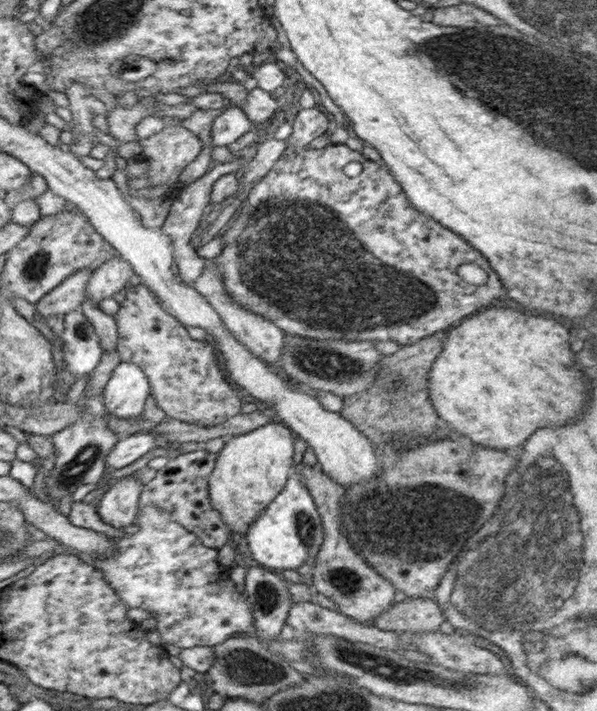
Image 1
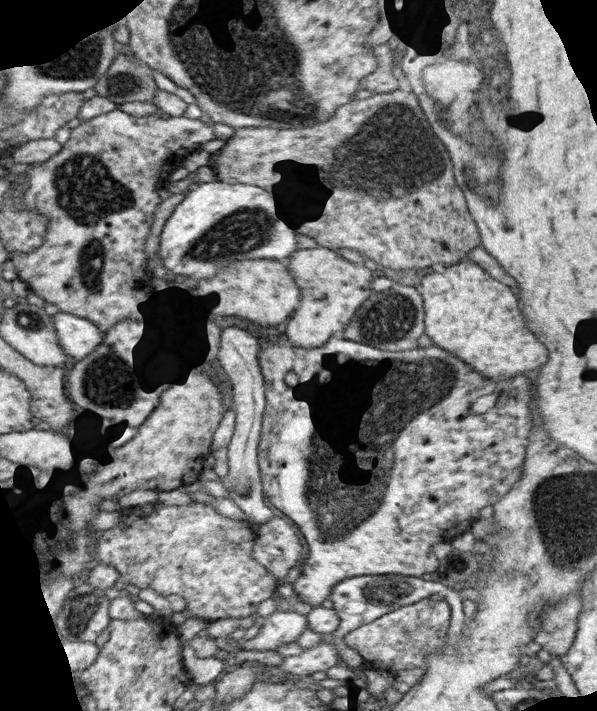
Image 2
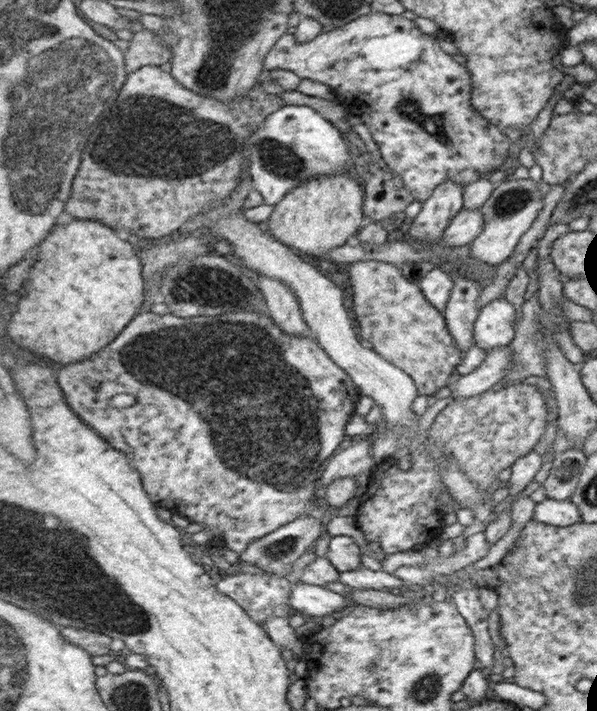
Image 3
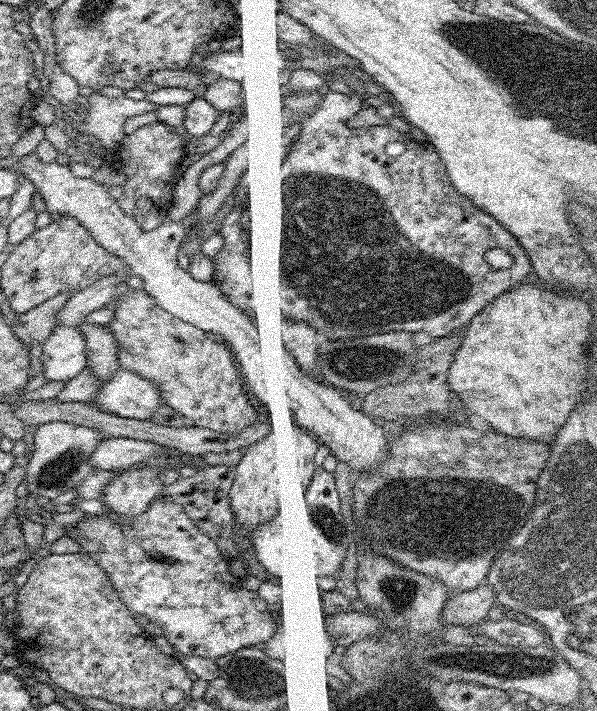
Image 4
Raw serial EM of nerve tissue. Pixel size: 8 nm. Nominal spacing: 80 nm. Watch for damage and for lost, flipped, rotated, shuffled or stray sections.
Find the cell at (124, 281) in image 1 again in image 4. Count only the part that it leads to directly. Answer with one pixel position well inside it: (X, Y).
(82, 303)

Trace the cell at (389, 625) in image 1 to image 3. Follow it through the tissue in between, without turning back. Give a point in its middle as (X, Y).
(145, 49)

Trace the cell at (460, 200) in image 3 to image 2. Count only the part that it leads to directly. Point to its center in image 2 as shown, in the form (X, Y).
(108, 381)

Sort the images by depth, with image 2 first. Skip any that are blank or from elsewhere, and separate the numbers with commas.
2, 3, 4, 1

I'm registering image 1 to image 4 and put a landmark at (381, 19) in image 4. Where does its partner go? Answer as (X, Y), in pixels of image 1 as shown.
(342, 40)

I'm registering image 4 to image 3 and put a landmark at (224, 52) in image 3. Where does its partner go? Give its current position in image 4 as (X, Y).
(398, 626)

